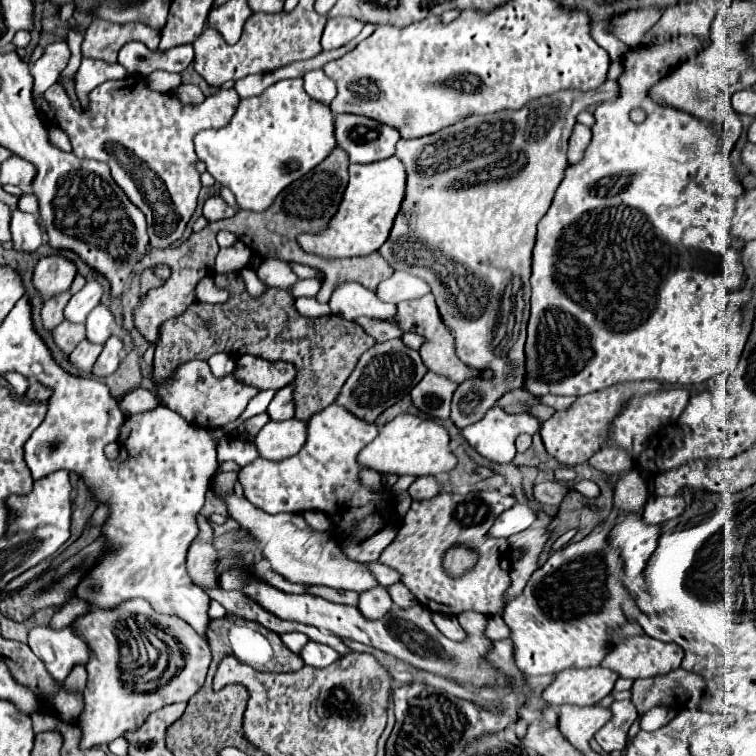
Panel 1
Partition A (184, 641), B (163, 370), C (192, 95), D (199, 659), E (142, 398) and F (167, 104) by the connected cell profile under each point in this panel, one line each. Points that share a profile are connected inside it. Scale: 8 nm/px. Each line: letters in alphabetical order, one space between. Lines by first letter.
A D
B
C
E
F

